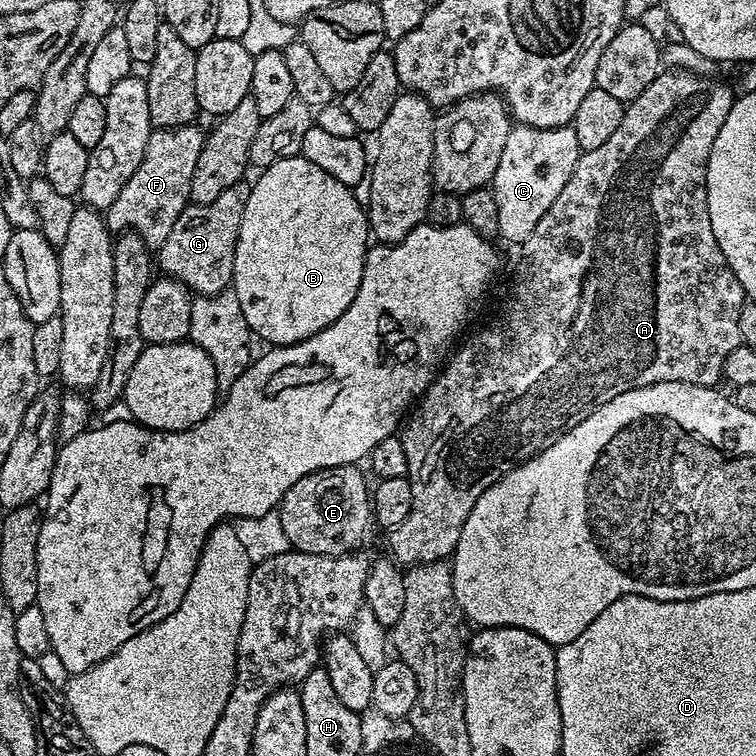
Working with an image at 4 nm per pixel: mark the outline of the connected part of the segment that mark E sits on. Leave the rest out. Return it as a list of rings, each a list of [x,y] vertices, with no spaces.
[[[343,464],[342,466],[334,466],[333,468],[323,468],[322,470],[318,470],[314,474],[306,474],[306,478],[298,478],[298,482],[294,482],[294,486],[290,486],[290,490],[286,490],[286,494],[282,497],[282,499],[280,499],[280,507],[278,511],[279,511],[280,517],[282,518],[282,530],[286,530],[286,538],[288,539],[288,543],[289,545],[291,545],[293,549],[295,549],[295,551],[305,552],[306,554],[318,554],[319,556],[346,556],[346,555],[355,553],[357,549],[359,549],[356,547],[358,547],[359,544],[363,542],[364,535],[366,535],[368,532],[368,524],[370,528],[370,521],[373,519],[372,502],[370,499],[370,484],[367,484],[367,482],[364,481],[364,476],[362,473],[359,472],[360,470],[361,469],[357,467],[357,465],[355,464]]]

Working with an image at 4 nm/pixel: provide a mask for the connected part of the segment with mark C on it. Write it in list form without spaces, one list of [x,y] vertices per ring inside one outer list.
[[[525,124],[513,127],[510,138],[506,138],[506,150],[502,150],[502,159],[498,161],[498,170],[494,174],[490,189],[498,204],[498,236],[509,240],[515,246],[523,245],[530,234],[534,234],[534,226],[542,222],[542,214],[554,206],[554,198],[562,194],[562,186],[570,182],[570,174],[574,174],[574,166],[578,162],[581,151],[578,138],[571,126],[566,128],[531,128]]]

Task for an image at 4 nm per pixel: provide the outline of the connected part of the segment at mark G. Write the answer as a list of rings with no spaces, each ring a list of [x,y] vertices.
[[[241,182],[218,194],[214,202],[189,203],[178,214],[174,230],[158,250],[158,268],[165,277],[180,280],[189,292],[199,296],[214,296],[227,289],[232,282],[234,250],[238,242],[238,230],[242,226],[242,213],[246,210],[246,198],[250,198],[250,187]]]

